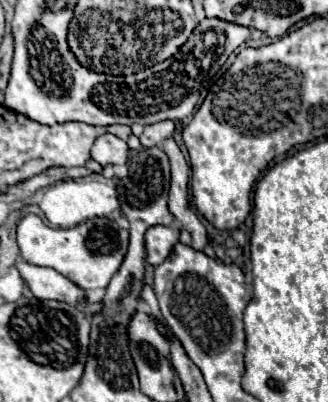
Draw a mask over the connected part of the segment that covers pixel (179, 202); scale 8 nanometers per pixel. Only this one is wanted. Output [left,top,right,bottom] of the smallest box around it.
[162,137,206,251]

